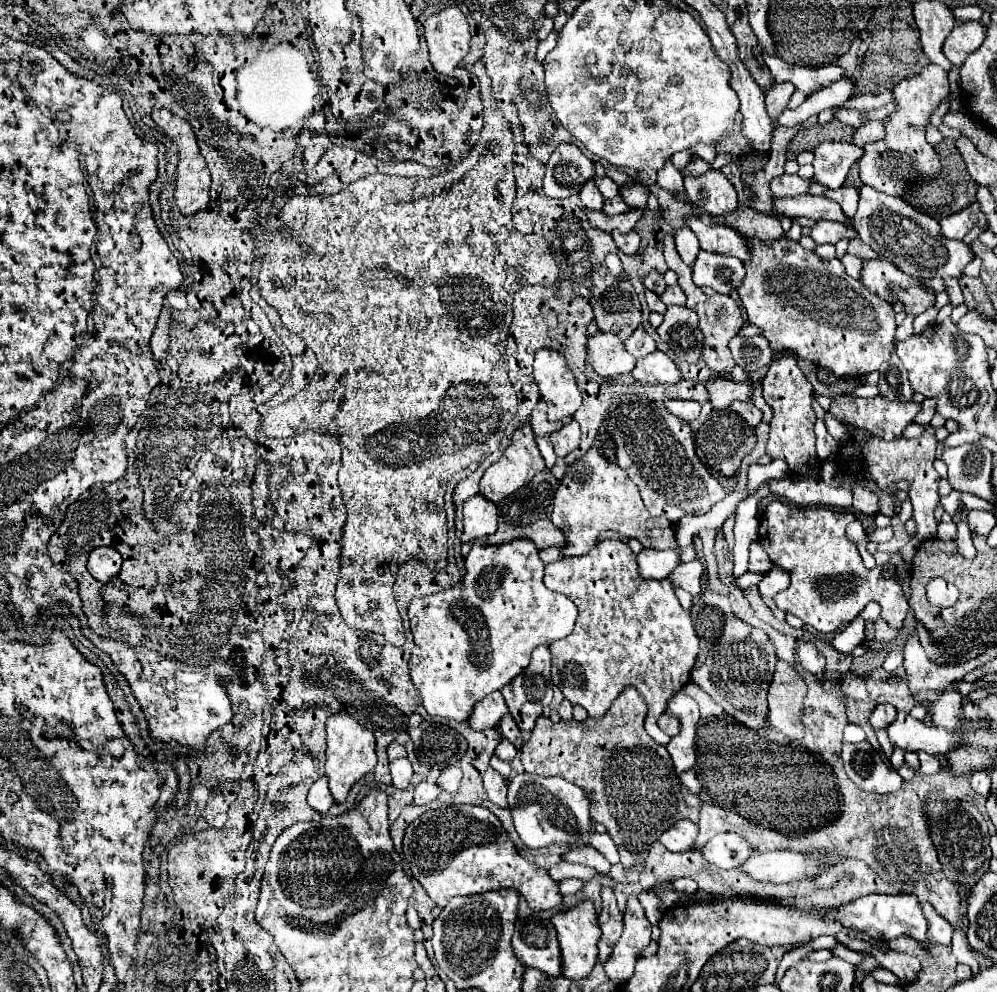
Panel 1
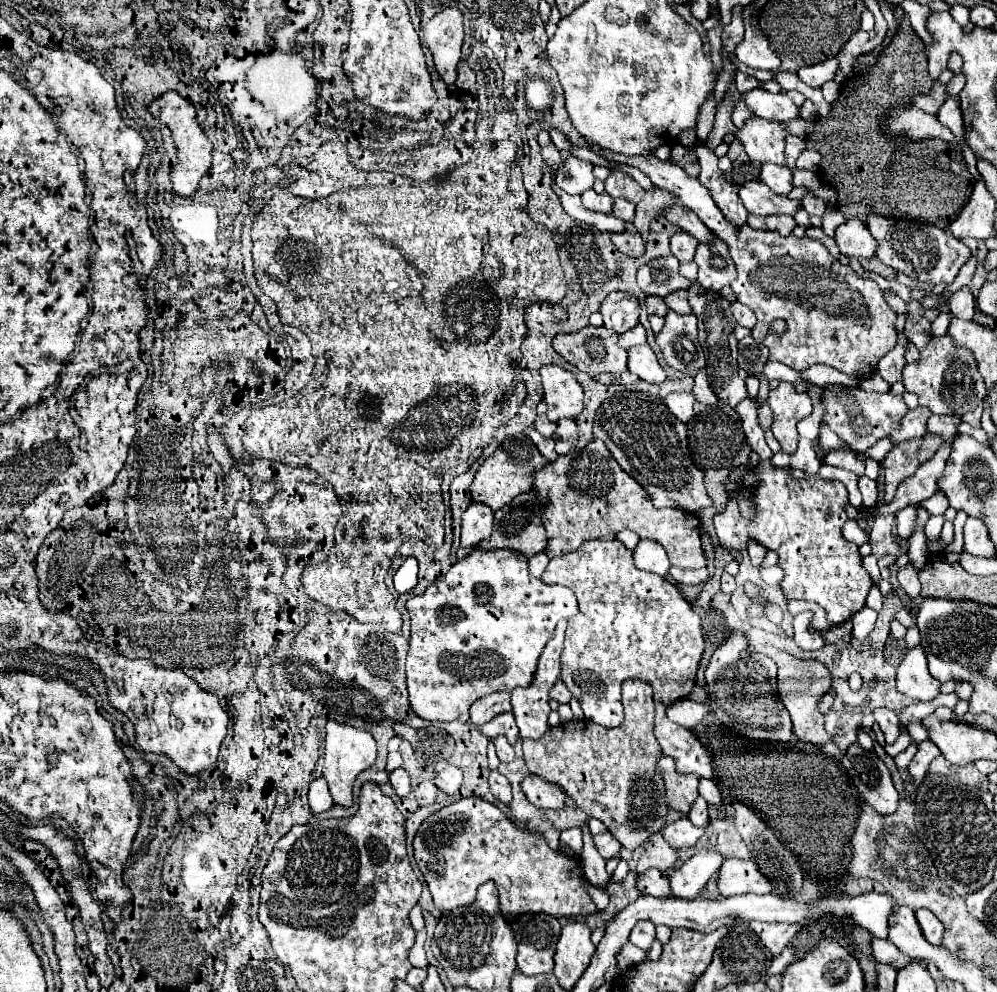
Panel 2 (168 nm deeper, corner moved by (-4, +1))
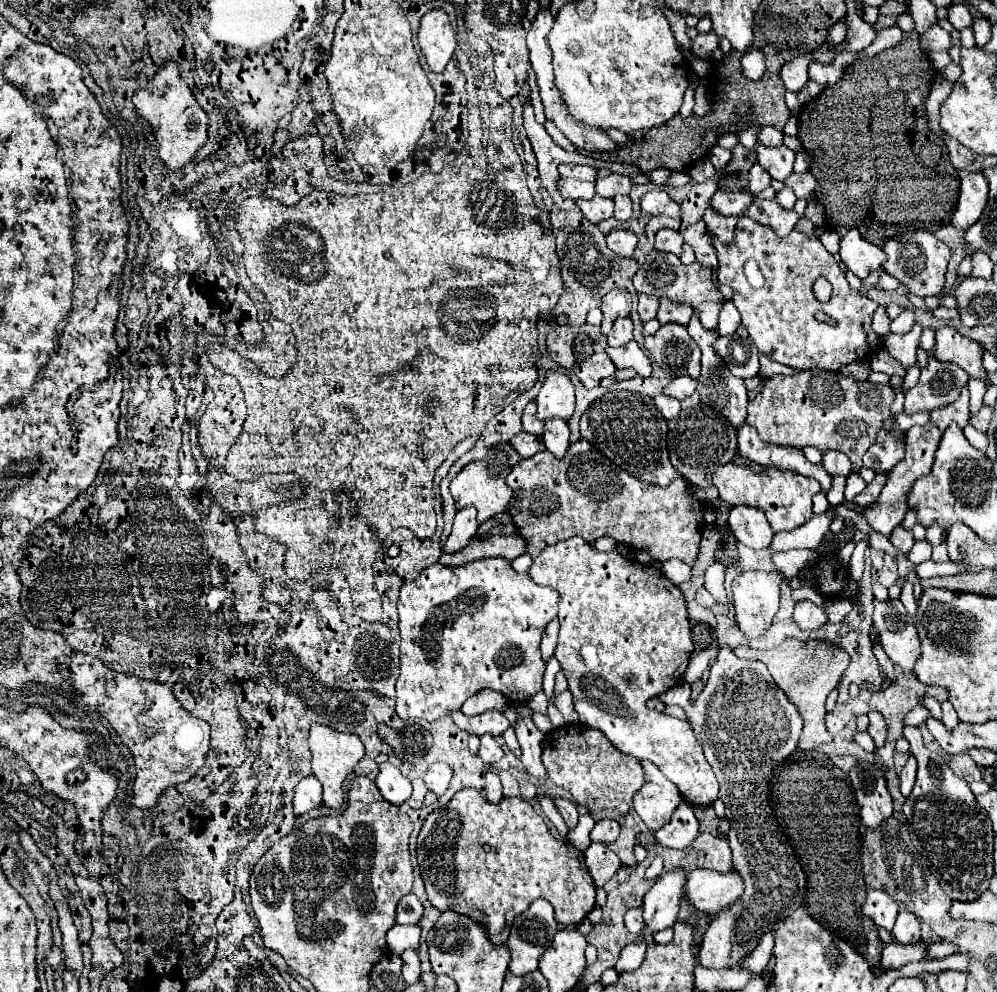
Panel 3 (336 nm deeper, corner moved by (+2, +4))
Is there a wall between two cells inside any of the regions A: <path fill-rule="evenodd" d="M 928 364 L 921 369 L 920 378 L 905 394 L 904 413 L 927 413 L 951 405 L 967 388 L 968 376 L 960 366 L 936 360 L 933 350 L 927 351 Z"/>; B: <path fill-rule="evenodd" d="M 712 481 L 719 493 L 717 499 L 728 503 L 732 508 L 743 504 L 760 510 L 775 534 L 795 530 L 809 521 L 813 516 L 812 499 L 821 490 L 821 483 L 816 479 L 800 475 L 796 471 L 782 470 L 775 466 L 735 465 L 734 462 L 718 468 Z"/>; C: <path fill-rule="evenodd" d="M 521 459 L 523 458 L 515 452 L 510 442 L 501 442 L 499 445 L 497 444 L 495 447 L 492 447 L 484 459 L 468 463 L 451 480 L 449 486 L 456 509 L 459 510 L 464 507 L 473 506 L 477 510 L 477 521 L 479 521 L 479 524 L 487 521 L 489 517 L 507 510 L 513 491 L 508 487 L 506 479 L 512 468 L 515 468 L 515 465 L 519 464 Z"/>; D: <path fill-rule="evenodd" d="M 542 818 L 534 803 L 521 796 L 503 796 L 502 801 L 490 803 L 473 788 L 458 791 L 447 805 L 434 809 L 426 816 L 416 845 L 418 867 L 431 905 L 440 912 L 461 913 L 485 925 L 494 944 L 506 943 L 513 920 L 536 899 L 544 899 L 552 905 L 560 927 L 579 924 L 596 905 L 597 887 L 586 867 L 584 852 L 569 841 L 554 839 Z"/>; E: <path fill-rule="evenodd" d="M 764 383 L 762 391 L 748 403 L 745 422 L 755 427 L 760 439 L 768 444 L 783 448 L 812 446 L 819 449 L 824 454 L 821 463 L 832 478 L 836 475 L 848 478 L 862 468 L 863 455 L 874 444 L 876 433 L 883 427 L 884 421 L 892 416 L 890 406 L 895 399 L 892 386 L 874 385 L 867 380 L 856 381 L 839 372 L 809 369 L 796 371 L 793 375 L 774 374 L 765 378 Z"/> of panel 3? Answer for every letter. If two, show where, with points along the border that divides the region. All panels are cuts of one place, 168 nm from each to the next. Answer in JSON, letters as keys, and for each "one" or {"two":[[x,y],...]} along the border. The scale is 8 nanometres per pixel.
{"A":"one","B":"one","C":"one","D":"one","E":{"two":[[824,454],[830,449],[840,450],[851,462],[850,470],[852,472]]}}

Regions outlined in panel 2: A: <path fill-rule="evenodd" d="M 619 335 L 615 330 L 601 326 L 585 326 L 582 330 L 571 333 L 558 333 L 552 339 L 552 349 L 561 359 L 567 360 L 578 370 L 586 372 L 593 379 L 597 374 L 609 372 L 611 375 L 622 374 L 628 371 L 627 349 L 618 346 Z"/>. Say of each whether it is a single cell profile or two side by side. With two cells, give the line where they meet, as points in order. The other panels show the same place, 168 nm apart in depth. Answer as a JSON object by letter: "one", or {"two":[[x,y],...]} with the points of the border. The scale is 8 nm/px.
{"A":"one"}

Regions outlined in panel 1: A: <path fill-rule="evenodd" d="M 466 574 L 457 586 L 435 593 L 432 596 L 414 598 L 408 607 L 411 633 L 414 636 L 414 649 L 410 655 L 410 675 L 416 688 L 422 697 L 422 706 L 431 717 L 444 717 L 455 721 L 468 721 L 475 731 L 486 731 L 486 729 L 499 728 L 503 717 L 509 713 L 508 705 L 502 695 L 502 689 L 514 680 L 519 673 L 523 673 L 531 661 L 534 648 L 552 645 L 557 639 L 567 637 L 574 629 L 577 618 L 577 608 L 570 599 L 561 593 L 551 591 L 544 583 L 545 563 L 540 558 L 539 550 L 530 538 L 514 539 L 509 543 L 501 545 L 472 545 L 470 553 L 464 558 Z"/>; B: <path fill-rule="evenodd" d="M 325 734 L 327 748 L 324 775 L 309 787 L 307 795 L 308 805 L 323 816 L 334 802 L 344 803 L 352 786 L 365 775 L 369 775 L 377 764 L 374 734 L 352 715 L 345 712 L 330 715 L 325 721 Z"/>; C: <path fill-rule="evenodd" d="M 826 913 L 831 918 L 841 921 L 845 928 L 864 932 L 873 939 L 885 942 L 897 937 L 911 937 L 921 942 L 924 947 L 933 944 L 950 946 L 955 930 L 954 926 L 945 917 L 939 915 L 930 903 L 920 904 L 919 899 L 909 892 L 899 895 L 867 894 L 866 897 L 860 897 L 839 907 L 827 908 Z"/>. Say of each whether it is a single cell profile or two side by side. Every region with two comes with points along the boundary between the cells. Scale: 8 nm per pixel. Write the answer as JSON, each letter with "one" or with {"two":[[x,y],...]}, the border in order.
{"A":{"two":[[501,692],[495,691],[479,701],[473,707],[468,720]]},"B":{"two":[[325,775],[329,791],[335,801]]},"C":{"two":[[921,904],[921,909],[928,922],[928,936],[933,943]]}}

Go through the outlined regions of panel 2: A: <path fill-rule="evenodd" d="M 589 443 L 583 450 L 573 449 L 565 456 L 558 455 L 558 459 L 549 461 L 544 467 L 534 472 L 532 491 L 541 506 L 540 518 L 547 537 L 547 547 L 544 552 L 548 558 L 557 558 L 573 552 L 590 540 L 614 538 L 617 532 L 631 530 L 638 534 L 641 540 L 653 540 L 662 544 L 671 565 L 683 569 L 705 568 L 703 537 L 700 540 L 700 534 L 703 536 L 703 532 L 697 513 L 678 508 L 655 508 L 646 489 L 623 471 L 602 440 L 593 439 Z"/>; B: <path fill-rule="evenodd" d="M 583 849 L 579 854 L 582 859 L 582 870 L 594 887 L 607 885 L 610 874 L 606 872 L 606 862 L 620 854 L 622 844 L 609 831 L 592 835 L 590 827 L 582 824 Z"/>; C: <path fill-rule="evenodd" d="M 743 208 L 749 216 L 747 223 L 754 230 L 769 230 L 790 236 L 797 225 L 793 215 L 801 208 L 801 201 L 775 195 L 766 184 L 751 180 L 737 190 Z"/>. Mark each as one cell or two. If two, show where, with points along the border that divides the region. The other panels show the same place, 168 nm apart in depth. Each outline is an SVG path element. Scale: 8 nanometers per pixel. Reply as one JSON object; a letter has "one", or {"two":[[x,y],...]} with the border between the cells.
{"A":"one","B":{"two":[[593,835],[592,839],[595,848],[606,861]]},"C":{"two":[[749,215],[786,213],[792,216]]}}

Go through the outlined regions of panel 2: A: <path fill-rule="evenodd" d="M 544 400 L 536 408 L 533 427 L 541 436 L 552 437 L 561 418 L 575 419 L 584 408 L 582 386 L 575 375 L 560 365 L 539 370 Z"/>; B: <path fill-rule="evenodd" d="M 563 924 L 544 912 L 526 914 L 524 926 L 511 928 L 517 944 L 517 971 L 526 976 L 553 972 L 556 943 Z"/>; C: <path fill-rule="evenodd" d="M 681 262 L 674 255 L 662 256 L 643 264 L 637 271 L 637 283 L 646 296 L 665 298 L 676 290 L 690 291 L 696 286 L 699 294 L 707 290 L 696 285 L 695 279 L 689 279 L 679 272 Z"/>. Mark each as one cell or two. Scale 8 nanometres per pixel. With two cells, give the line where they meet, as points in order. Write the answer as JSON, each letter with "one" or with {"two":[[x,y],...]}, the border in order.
{"A":{"two":[[544,401],[546,415],[556,423]]},"B":"one","C":"one"}

